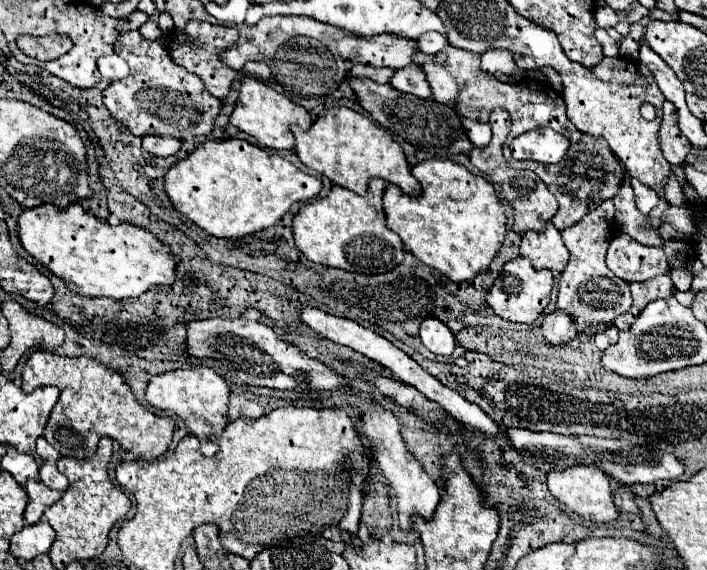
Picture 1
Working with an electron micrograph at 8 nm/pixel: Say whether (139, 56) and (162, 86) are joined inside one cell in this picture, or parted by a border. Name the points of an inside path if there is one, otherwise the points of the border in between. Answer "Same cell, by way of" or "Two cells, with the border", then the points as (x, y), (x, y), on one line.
Same cell, by way of (153, 72)

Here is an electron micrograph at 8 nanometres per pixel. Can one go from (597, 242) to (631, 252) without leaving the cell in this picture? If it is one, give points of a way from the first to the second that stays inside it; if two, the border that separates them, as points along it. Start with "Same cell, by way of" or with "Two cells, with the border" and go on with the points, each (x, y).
Two cells, with the border (618, 232), (615, 238), (612, 238), (610, 246), (608, 246), (606, 264), (617, 277), (630, 284)

